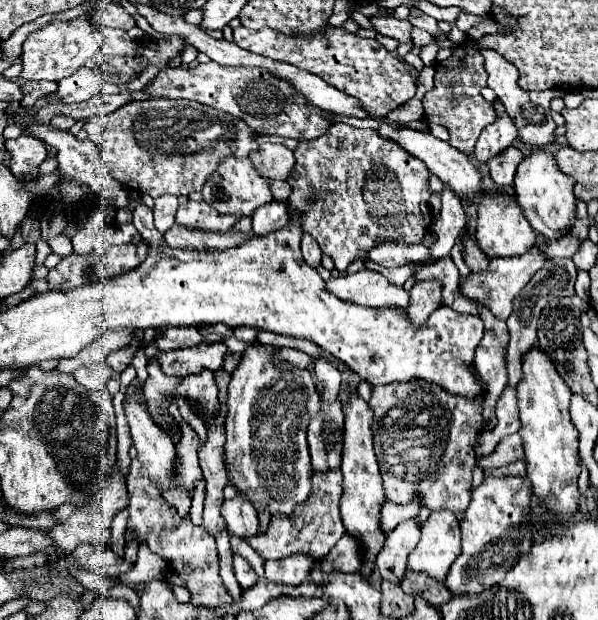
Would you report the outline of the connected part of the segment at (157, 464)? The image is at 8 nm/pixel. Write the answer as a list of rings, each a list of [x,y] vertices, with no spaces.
[[[137,389],[133,395],[125,397],[123,401],[123,409],[125,409],[125,417],[129,423],[129,435],[133,441],[133,447],[137,449],[137,459],[141,461],[141,465],[149,471],[149,475],[153,477],[153,481],[159,481],[167,501],[171,501],[171,505],[175,505],[175,509],[179,509],[179,513],[187,515],[189,507],[191,507],[191,497],[187,493],[187,489],[183,487],[175,487],[171,481],[171,465],[173,465],[173,457],[175,457],[175,445],[173,439],[149,417],[149,413],[145,411],[145,403],[143,403],[143,395],[141,389]]]

